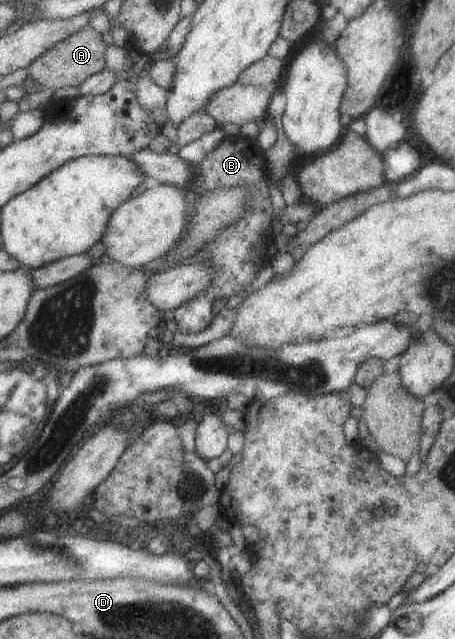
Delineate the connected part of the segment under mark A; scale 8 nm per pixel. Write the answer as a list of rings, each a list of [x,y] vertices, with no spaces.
[[[89,25],[50,47],[30,65],[28,72],[43,88],[56,90],[69,85],[78,86],[85,79],[106,68],[103,58],[105,48],[101,34]]]

